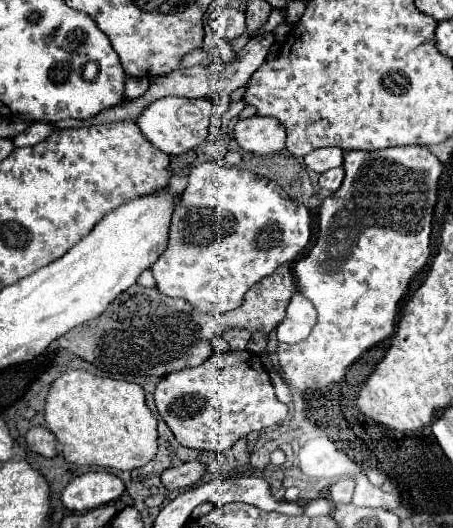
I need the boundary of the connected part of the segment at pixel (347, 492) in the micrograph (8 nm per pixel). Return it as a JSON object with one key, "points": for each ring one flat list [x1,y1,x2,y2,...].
{"points":[[340,479,340,481,336,481,336,483,330,487,330,497,332,497,332,501,334,501,336,505,338,505,338,503,350,503,350,501,352,501,354,487,356,487,356,483,350,481,350,479]]}

